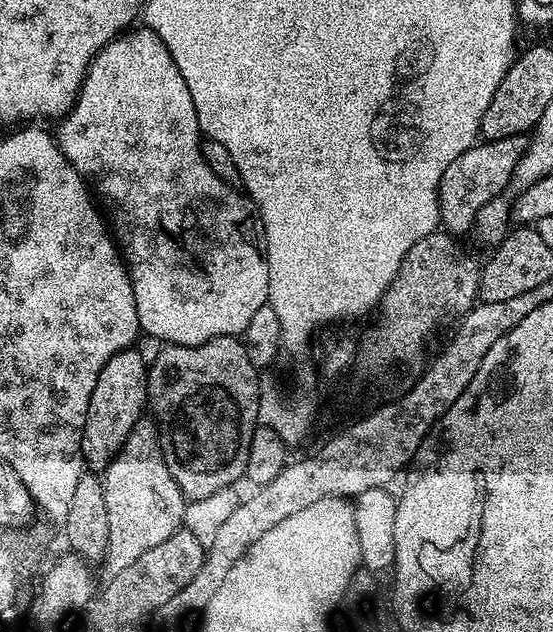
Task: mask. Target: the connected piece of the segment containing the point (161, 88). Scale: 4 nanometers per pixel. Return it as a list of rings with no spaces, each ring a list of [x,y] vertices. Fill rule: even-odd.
[[[149,28],[141,29],[131,29],[129,32],[119,34],[92,60],[78,98],[74,101],[74,107],[57,123],[59,126],[58,130],[56,129],[56,141],[66,159],[72,164],[72,168],[76,168],[76,172],[89,183],[99,199],[102,197],[106,201],[106,206],[114,217],[112,234],[120,247],[126,269],[130,271],[130,283],[136,296],[136,316],[141,333],[151,334],[158,337],[162,343],[172,346],[199,346],[220,336],[232,338],[245,335],[252,315],[268,302],[268,260],[262,236],[262,219],[258,217],[257,208],[245,193],[231,183],[220,180],[220,176],[216,176],[216,172],[212,172],[212,168],[204,160],[202,155],[204,138],[198,129],[196,104],[192,104],[192,92],[188,92],[188,84],[184,84],[180,68],[176,68],[176,60],[172,60],[160,36],[156,36],[156,32]]]

